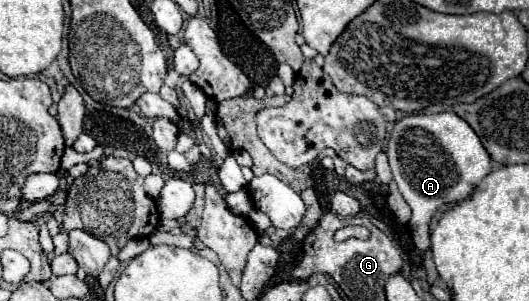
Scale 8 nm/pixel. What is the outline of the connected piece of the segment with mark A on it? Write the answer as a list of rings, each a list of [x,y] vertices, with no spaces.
[[[438,113],[438,115],[408,115],[400,121],[396,121],[392,137],[388,141],[388,163],[394,175],[394,181],[404,197],[404,201],[410,205],[412,209],[412,219],[408,221],[410,233],[412,233],[412,241],[414,245],[424,253],[430,247],[428,241],[428,225],[430,219],[436,215],[436,211],[442,205],[450,205],[450,203],[460,203],[468,197],[472,197],[472,189],[476,189],[476,185],[490,173],[490,155],[484,149],[484,145],[480,143],[478,135],[474,133],[474,129],[456,113]]]

